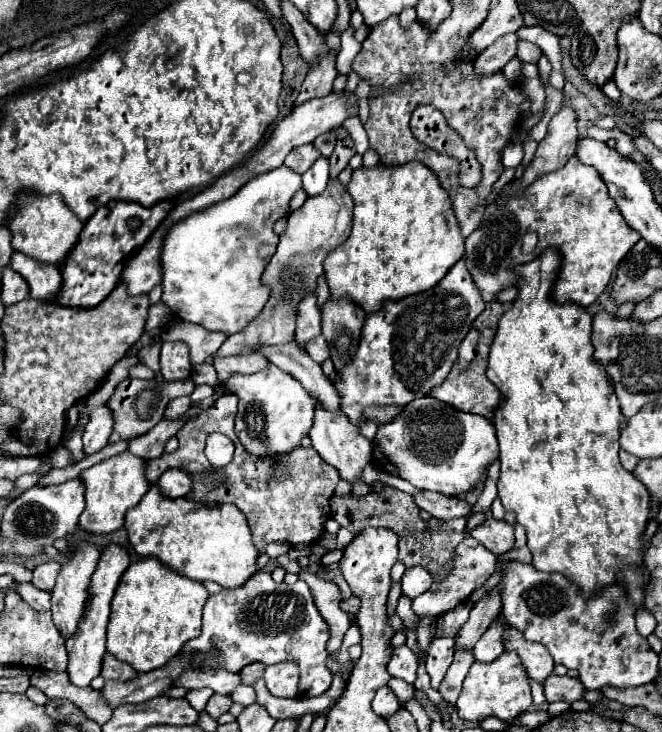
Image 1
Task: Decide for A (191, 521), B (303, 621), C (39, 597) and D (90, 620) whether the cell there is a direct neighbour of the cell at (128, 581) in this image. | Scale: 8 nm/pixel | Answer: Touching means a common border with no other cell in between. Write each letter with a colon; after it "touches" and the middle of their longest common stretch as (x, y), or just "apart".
A: touches (171, 568)
B: touches (201, 625)
C: apart
D: touches (110, 604)

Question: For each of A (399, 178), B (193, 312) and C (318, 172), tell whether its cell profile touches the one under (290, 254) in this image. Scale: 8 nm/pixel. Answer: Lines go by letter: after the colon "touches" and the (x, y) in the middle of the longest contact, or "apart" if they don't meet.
A: touches (351, 227)
B: touches (263, 285)
C: touches (320, 192)

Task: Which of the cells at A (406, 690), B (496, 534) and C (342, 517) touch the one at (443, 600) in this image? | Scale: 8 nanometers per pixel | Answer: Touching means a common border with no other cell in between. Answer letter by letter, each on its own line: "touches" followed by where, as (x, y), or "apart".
A: apart
B: touches (487, 549)
C: touches (450, 563)

